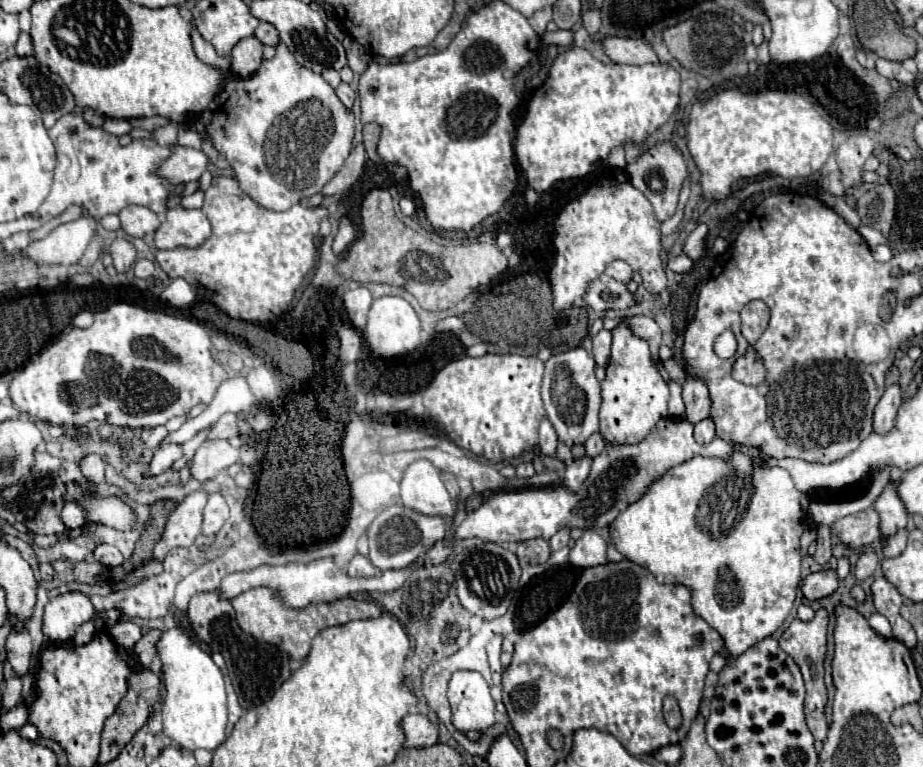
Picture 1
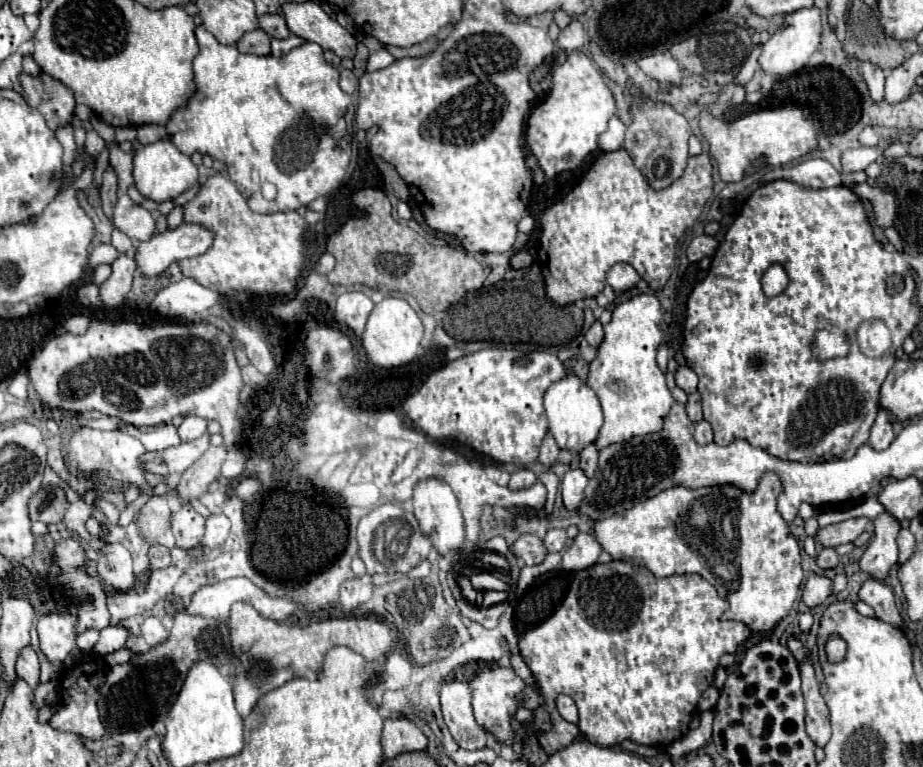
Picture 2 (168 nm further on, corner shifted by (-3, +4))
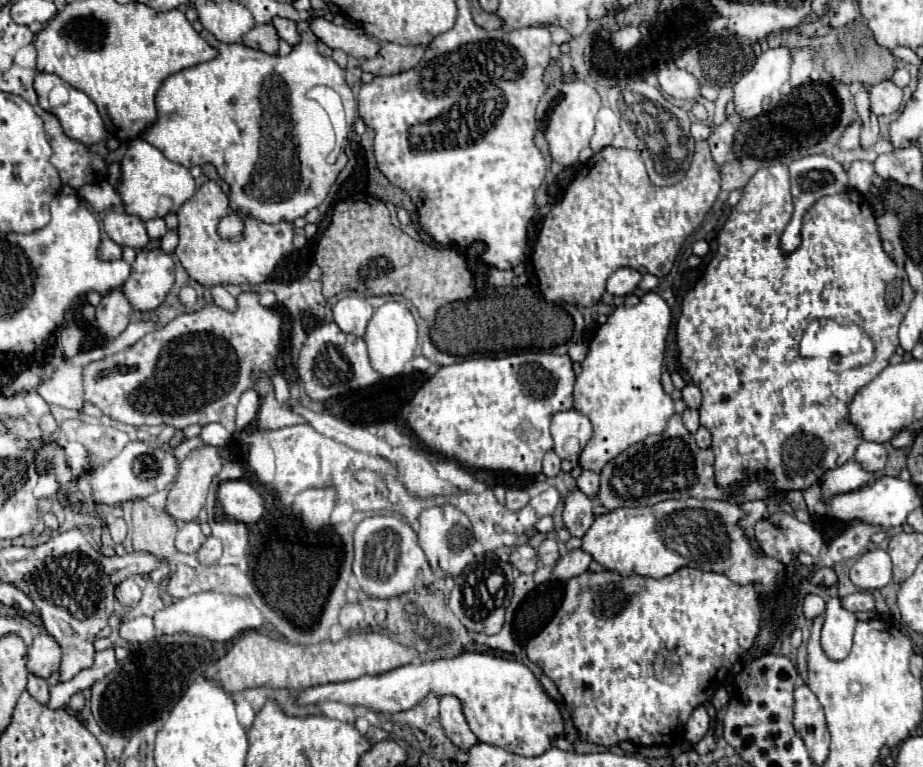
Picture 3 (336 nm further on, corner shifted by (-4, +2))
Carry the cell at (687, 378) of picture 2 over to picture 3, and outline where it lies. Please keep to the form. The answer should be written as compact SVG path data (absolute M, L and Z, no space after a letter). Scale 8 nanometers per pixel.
M688 383L688 385L682 389L682 399L684 399L684 403L686 403L690 409L698 409L700 403L702 403L702 391L700 391L694 383Z

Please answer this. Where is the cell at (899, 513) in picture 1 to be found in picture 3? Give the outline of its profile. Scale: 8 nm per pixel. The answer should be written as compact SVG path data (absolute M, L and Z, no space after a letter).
M870 549L850 569L850 579L858 589L874 591L892 581L892 559L884 549Z

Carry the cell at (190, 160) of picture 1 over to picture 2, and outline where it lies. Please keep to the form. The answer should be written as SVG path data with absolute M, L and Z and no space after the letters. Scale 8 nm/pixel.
M161 139L149 145L141 145L139 141L133 141L133 149L135 149L133 181L145 199L163 203L163 201L179 197L183 191L187 191L189 187L197 183L197 167L169 139Z

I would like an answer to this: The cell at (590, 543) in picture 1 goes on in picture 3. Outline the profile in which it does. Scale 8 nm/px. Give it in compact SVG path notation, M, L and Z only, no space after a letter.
M572 549L560 559L560 563L556 563L554 577L560 581L568 581L568 579L588 571L590 561L592 561L590 553L586 553L584 549Z

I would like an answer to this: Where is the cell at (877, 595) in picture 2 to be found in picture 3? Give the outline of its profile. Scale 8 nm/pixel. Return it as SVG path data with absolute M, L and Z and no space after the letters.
M856 591L848 597L842 599L842 605L854 613L858 611L874 611L876 609L876 599L870 591Z

